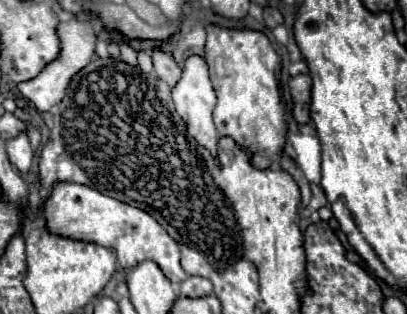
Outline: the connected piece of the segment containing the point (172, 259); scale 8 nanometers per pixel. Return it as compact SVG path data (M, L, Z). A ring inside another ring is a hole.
M58 183L54 185L50 197L44 203L44 217L48 219L48 229L56 235L64 235L80 241L94 241L104 247L112 247L118 253L118 263L124 269L132 269L144 259L160 265L164 275L176 283L184 281L188 275L180 265L180 249L168 231L150 215L138 207L124 205L108 195L98 193L80 183Z

